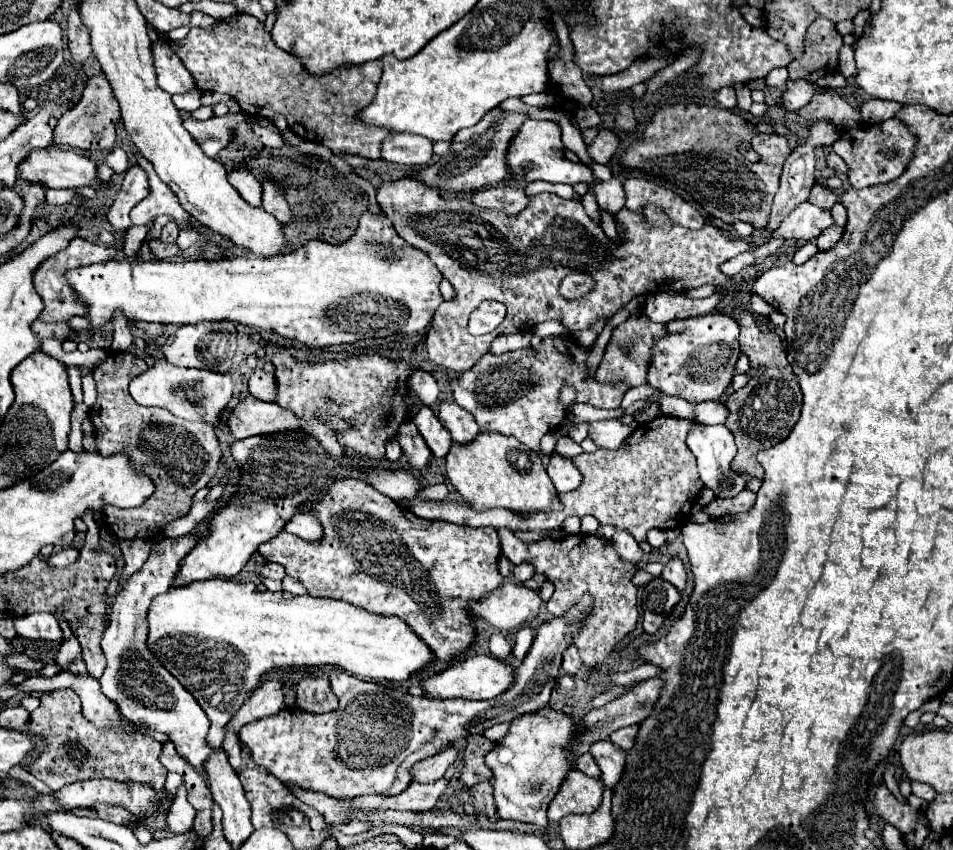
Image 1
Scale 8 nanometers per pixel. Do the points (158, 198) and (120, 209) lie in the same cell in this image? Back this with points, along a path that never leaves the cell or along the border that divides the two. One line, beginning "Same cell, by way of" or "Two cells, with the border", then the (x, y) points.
Two cells, with the border (133, 225), (129, 217), (132, 208), (134, 208), (134, 206), (136, 206), (150, 194), (150, 184), (147, 173), (138, 164)

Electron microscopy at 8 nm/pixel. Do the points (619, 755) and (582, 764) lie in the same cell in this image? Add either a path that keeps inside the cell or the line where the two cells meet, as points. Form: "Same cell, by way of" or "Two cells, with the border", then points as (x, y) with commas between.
Two cells, with the border (589, 751), (590, 754), (594, 756), (596, 762), (598, 763), (598, 766), (600, 767), (600, 777)

